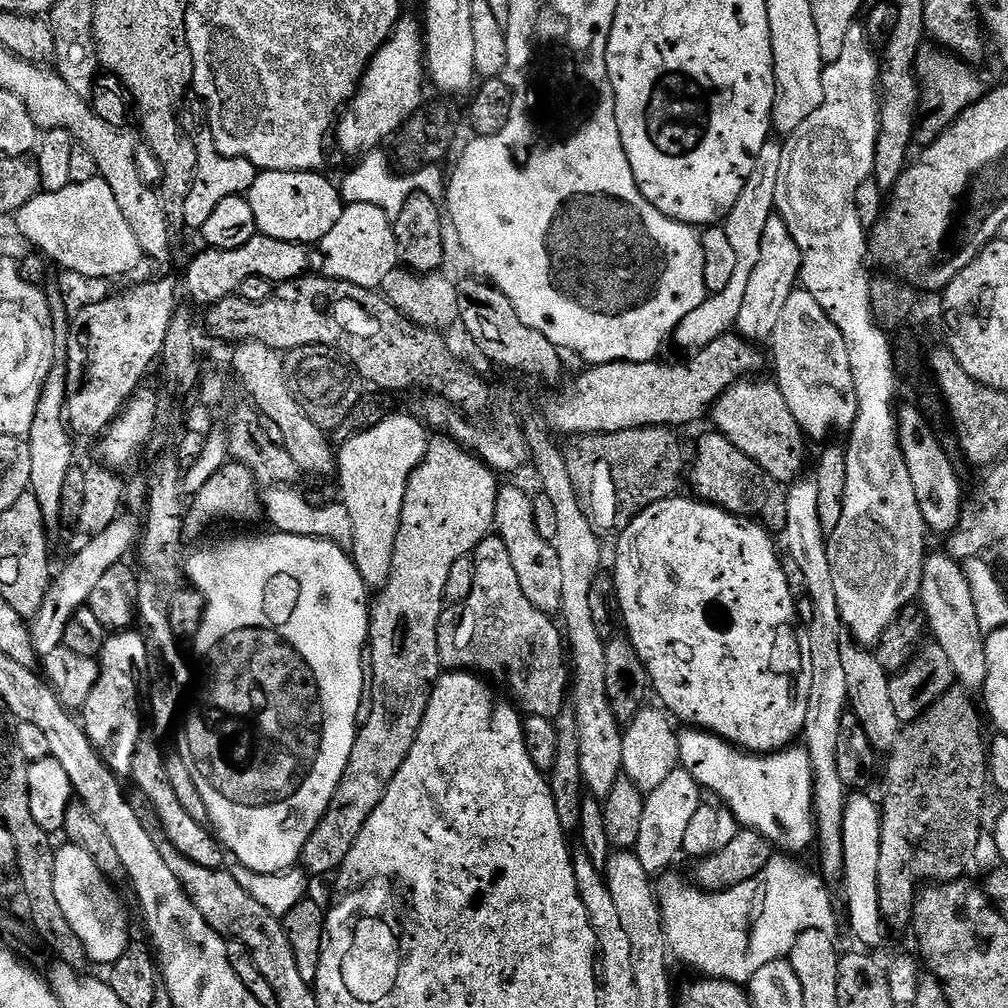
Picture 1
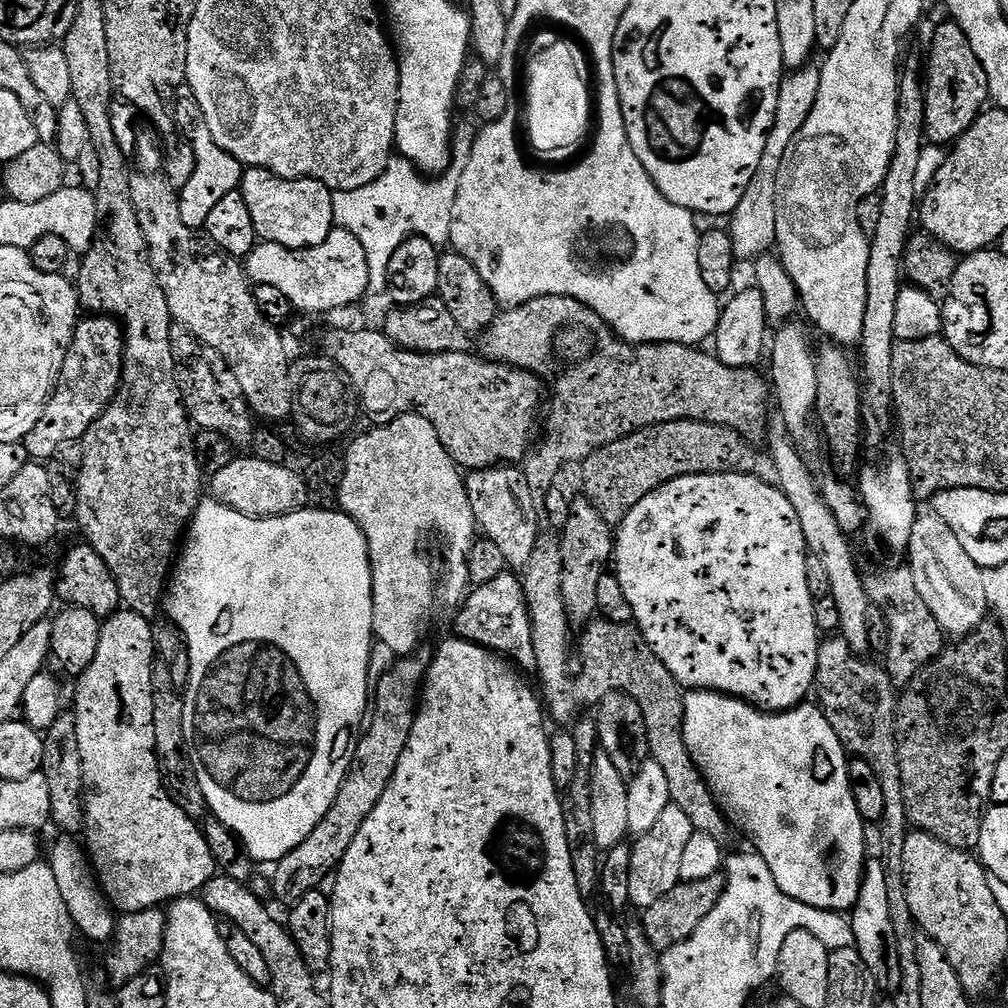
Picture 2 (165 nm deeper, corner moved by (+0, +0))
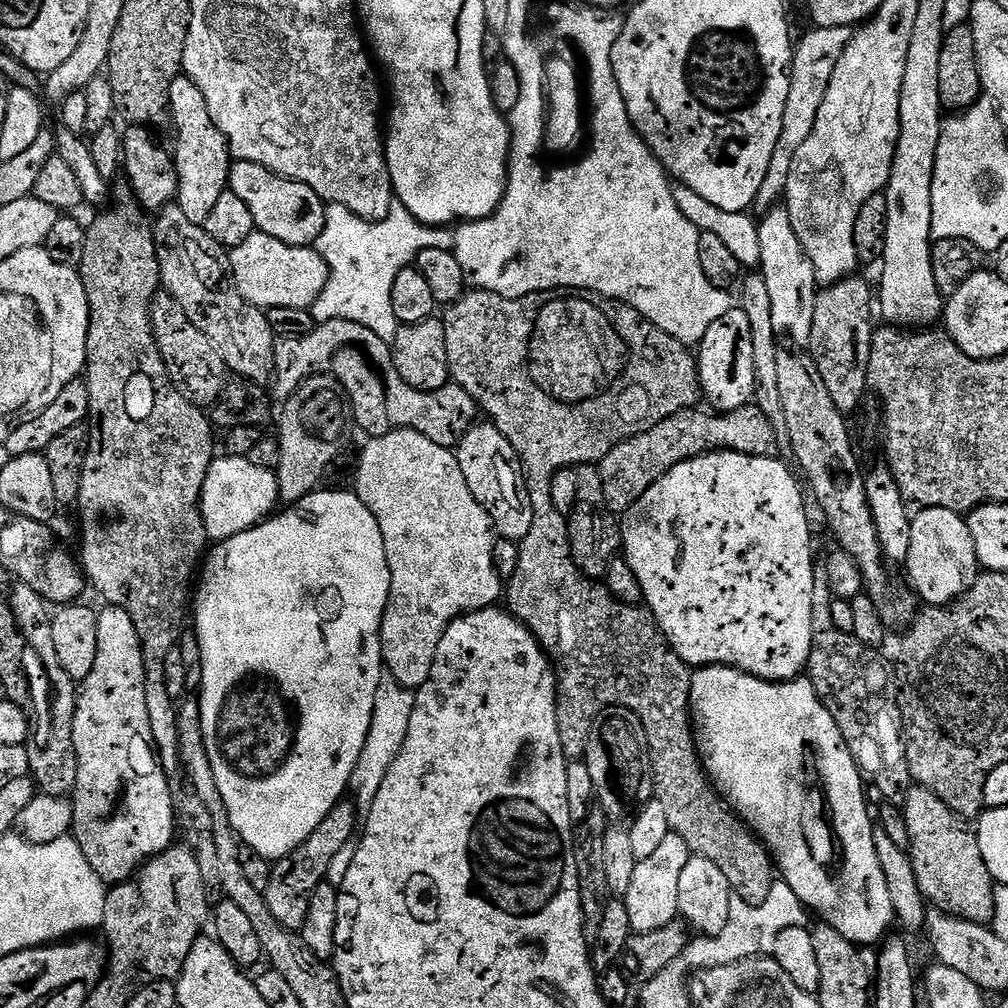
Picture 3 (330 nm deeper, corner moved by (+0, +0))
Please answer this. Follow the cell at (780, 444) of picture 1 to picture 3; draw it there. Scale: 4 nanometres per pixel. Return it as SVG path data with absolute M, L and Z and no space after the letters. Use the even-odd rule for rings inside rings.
M570 288L567 290L557 290L555 292L535 292L529 296L523 296L517 300L508 300L504 296L499 296L493 292L482 292L479 290L469 291L460 297L455 304L447 309L448 317L443 317L442 323L446 330L446 358L448 359L448 375L460 388L465 388L476 400L479 411L484 412L489 421L495 424L504 437L514 446L514 450L520 459L520 465L524 471L524 485L528 488L528 497L534 510L534 522L530 526L530 534L519 541L520 558L518 560L518 570L514 570L511 580L506 584L506 600L508 596L507 611L518 617L530 631L536 636L540 647L548 653L548 659L554 665L556 682L558 685L558 699L556 701L556 713L558 714L558 732L562 738L562 750L565 760L571 762L583 757L584 751L588 748L590 730L598 718L598 714L604 708L628 708L640 719L642 726L646 730L646 742L648 743L648 758L652 761L652 782L654 785L654 796L662 802L666 809L666 822L669 829L682 842L686 842L689 853L702 858L710 858L722 874L726 874L726 882L732 887L733 893L740 896L748 903L748 906L758 906L766 902L770 895L770 890L774 883L774 861L767 848L760 843L759 839L746 827L743 820L736 815L733 809L729 808L720 799L717 791L712 786L704 765L700 762L700 754L696 750L696 738L690 723L690 705L692 702L692 672L689 665L678 658L678 654L668 647L668 639L665 638L656 620L652 617L647 607L635 604L623 604L610 594L610 590L603 582L597 582L593 577L585 574L576 564L572 557L572 546L570 544L570 534L568 533L568 517L556 509L554 502L550 498L550 486L554 482L554 474L563 468L576 468L581 464L596 464L604 459L614 446L626 442L631 436L642 434L658 422L666 422L674 414L686 411L687 408L696 408L699 400L702 400L702 387L700 384L700 370L697 357L693 349L687 344L678 342L666 330L654 326L638 310L634 310L629 304L624 304L620 300L611 300L605 296L600 296L597 292L583 292L580 288Z

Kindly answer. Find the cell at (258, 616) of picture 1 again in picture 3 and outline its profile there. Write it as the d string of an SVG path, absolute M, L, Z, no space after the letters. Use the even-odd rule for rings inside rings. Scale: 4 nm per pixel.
M324 491L311 492L297 504L285 507L284 513L281 511L234 538L219 541L203 561L202 575L194 592L194 631L201 646L202 670L198 699L202 714L202 738L206 742L210 770L237 837L270 862L289 856L298 845L306 842L306 838L318 830L322 818L326 818L334 805L345 799L347 792L344 791L352 784L358 758L366 746L366 734L370 734L378 686L386 676L380 631L390 598L390 562L386 556L382 530L374 514L370 514L355 491Z

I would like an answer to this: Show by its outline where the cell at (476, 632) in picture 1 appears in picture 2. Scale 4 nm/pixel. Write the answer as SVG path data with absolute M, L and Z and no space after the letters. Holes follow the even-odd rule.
M505 570L496 578L490 578L490 582L475 585L465 595L455 616L455 635L459 639L481 644L483 648L491 648L492 651L503 654L509 661L515 662L521 669L531 669L535 665L532 619L519 575Z

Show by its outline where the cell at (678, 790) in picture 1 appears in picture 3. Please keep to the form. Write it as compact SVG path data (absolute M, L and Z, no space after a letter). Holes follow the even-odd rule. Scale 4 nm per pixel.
M674 834L662 838L661 844L650 854L650 858L636 861L634 878L630 878L630 886L622 894L626 914L630 914L630 926L633 933L658 930L663 924L677 919L678 878L686 866L690 853L686 842Z

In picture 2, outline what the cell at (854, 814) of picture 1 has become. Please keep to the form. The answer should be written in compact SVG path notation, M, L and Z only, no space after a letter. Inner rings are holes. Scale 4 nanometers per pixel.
M688 690L684 693L684 737L686 746L690 750L690 758L700 767L704 775L704 781L712 796L719 804L721 812L733 825L736 824L752 839L751 847L764 859L766 866L770 866L770 874L774 874L774 882L790 898L798 902L806 902L806 906L814 906L818 910L830 910L831 912L850 913L850 919L854 926L854 938L858 954L862 954L862 962L866 962L866 970L874 981L877 989L895 989L900 980L900 967L898 966L898 938L894 938L894 925L890 922L890 906L886 899L886 874L882 870L879 859L872 858L872 861L864 868L864 828L866 821L858 814L858 806L854 806L854 794L850 794L850 778L848 777L848 761L846 749L843 742L834 734L834 726L824 717L815 703L801 702L786 712L770 712L753 708L734 696L726 696L723 692L705 692L703 690Z

